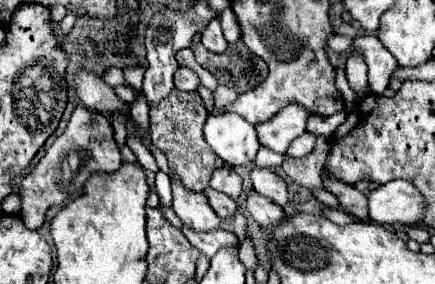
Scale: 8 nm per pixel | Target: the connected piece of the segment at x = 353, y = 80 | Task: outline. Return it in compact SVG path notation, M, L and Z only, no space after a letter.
M355 53L347 59L345 77L347 77L351 89L355 89L355 91L363 91L367 87L367 65L365 65L365 61L361 61L359 53Z

